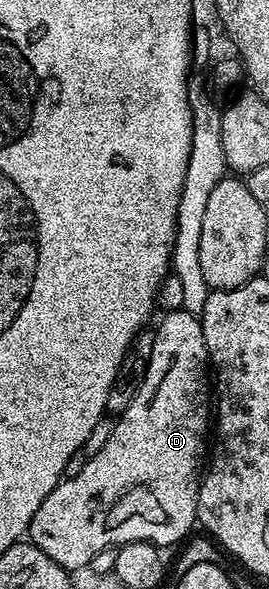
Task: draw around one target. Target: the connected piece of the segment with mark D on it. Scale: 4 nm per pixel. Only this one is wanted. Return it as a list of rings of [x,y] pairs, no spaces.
[[[177,311],[168,313],[159,322],[158,328],[156,327],[154,345],[152,346],[152,358],[146,363],[144,382],[140,386],[140,390],[136,390],[136,398],[132,398],[128,410],[124,410],[121,416],[114,420],[114,428],[107,431],[104,446],[100,446],[100,450],[96,450],[96,454],[85,461],[87,464],[75,476],[70,474],[62,479],[52,490],[52,494],[48,494],[48,498],[44,498],[44,502],[40,502],[40,510],[36,510],[36,514],[32,518],[28,533],[29,543],[35,544],[40,550],[44,550],[44,554],[48,554],[48,558],[52,558],[52,562],[56,562],[64,569],[89,569],[92,558],[96,558],[96,554],[100,554],[100,550],[118,548],[123,544],[131,544],[132,542],[144,542],[146,540],[150,544],[159,546],[178,543],[178,545],[181,545],[191,535],[190,527],[195,527],[198,519],[200,473],[204,468],[204,457],[208,452],[208,433],[212,428],[212,388],[211,385],[210,388],[206,385],[206,372],[208,376],[210,355],[204,342],[204,330],[202,329],[201,319],[193,312]]]

